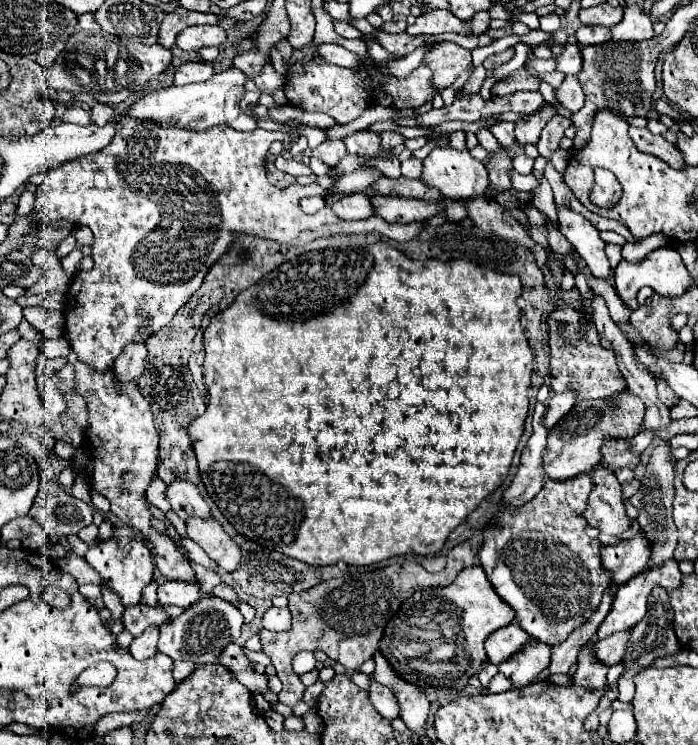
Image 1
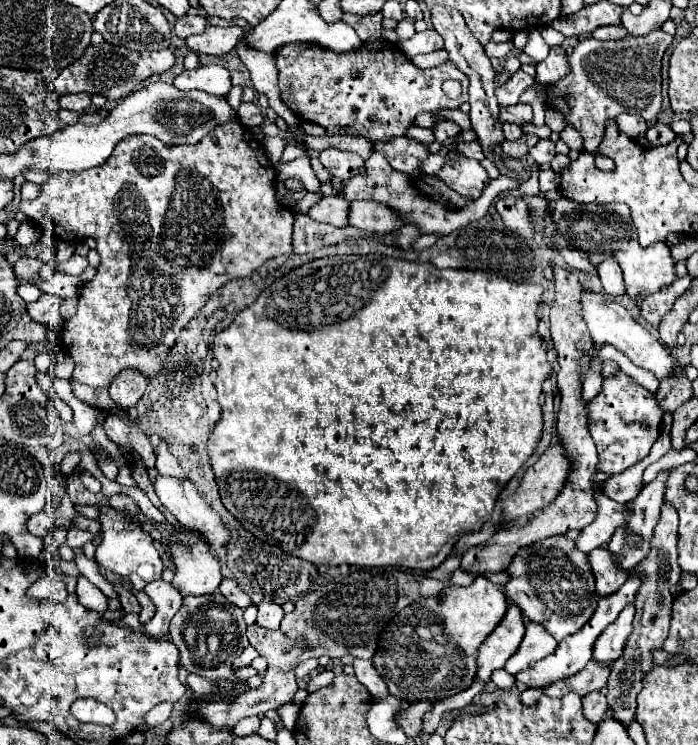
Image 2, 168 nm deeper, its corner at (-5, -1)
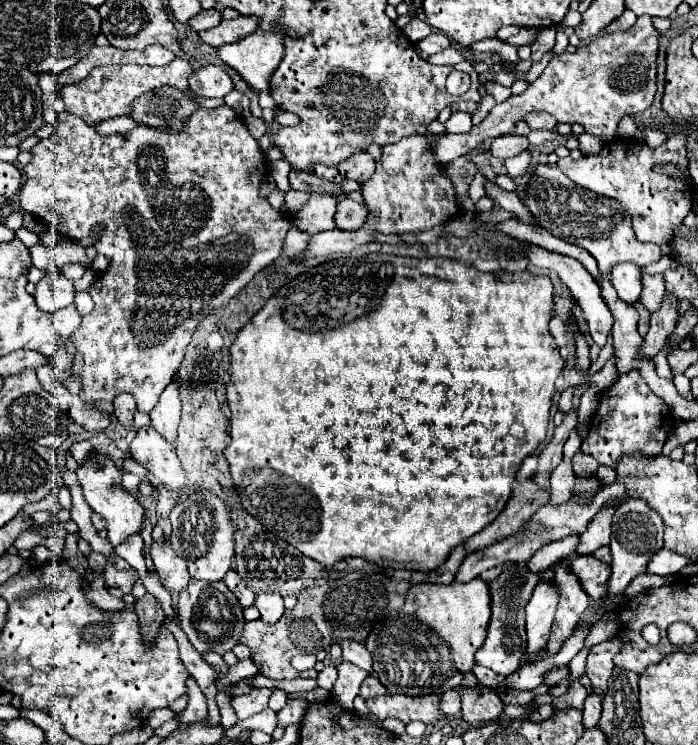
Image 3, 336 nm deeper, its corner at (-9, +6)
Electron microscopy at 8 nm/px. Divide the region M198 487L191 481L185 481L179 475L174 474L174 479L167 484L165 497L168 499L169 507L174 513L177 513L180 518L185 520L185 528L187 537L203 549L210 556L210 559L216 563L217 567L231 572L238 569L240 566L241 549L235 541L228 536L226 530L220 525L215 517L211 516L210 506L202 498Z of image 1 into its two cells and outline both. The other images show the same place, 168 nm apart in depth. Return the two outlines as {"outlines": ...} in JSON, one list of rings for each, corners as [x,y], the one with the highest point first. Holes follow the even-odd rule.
{"outlines":[[[[174,474],[174,479],[167,484],[165,490],[169,507],[183,520],[188,518],[189,514],[199,514],[199,517],[202,518],[211,517],[211,507],[202,496],[203,494],[194,483],[185,481],[176,474]]],[[[189,514],[185,518],[187,537],[203,549],[216,563],[217,567],[231,572],[240,566],[241,549],[228,536],[226,530],[215,517],[199,517],[199,514]]]]}

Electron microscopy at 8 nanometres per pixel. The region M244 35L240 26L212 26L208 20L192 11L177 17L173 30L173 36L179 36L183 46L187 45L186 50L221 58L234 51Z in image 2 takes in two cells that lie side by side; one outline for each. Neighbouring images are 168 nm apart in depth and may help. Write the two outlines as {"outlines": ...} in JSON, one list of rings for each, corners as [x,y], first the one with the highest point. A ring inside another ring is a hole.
{"outlines":[[[[191,11],[185,13],[184,16],[177,17],[173,36],[175,36],[175,38],[179,36],[179,41],[183,42],[189,35],[204,32],[207,25],[209,25],[208,20]]],[[[207,25],[201,34],[189,35],[182,42],[187,45],[186,50],[198,53],[198,55],[217,56],[224,58],[235,49],[235,45],[244,37],[244,31],[240,26],[220,26]]]]}

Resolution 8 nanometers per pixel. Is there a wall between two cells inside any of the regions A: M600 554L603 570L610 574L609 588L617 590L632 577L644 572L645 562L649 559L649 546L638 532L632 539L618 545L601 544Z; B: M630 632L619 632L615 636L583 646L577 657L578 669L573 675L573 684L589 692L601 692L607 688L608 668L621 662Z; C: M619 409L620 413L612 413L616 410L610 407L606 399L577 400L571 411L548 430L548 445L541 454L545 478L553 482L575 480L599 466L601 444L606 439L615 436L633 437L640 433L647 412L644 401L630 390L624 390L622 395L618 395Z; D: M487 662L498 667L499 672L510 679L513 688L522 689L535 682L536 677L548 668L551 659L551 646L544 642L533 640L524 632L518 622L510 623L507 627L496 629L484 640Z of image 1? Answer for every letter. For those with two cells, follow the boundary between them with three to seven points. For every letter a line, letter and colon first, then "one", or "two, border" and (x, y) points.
A: one
B: two, border (593, 643), (591, 647), (592, 655), (607, 668)
C: one
D: two, border (533, 640), (529, 640), (497, 666)

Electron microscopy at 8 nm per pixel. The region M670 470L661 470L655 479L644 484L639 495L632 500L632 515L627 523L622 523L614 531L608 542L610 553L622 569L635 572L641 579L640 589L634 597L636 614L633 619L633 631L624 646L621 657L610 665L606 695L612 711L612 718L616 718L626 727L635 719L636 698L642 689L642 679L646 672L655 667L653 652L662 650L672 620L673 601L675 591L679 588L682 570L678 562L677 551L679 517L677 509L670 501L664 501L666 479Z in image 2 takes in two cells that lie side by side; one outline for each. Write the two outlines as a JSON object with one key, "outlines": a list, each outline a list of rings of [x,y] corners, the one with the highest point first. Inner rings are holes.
{"outlines":[[[[661,470],[658,472],[655,479],[651,482],[644,484],[639,495],[632,500],[632,515],[628,519],[627,523],[622,523],[617,530],[614,531],[613,537],[608,542],[610,553],[614,555],[614,559],[618,565],[622,566],[622,569],[632,571],[634,566],[637,566],[639,562],[644,561],[647,555],[649,555],[650,544],[652,541],[652,534],[657,525],[660,508],[664,501],[666,479],[670,470]]],[[[663,501],[658,522],[652,534],[649,555],[632,570],[641,579],[640,589],[637,589],[634,597],[636,614],[633,619],[633,631],[630,631],[621,657],[610,665],[606,695],[609,706],[613,710],[612,718],[616,718],[626,727],[635,719],[636,698],[642,689],[643,675],[656,666],[653,652],[662,650],[665,639],[668,638],[675,597],[675,591],[671,594],[671,590],[673,586],[676,589],[679,588],[682,574],[677,551],[678,524],[677,509],[674,509],[670,501]]]]}

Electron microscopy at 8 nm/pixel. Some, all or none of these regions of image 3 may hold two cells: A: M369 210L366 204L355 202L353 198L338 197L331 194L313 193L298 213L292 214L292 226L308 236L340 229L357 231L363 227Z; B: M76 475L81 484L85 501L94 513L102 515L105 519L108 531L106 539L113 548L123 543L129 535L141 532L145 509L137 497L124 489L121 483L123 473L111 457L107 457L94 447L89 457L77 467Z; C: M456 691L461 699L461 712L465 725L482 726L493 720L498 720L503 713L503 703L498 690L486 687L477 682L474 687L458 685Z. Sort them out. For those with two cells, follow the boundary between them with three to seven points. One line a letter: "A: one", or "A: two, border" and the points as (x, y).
A: two, border (338, 200), (333, 215), (335, 227)
B: one
C: one

